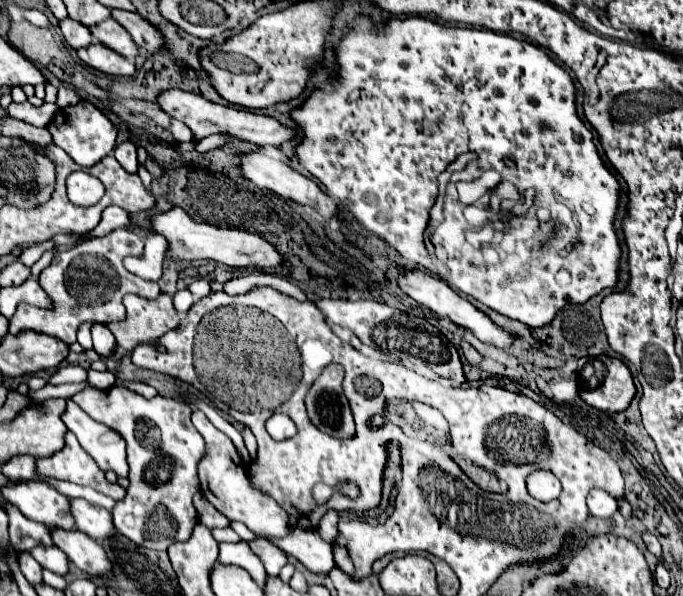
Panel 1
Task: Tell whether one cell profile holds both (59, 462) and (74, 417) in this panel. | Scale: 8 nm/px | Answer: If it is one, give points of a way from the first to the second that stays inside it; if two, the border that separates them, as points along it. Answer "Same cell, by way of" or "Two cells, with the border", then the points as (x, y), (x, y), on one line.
Two cells, with the border (69, 432), (72, 432), (77, 437), (84, 451), (105, 472)

